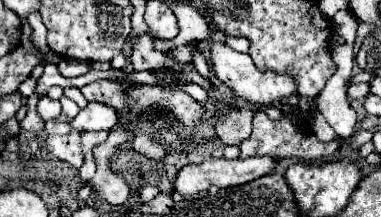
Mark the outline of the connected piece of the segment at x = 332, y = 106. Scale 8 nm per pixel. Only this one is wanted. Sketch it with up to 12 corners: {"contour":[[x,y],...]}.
{"contour":[[353,45],[331,55],[337,71],[317,95],[317,111],[339,137],[351,137],[357,115],[347,99]]}

